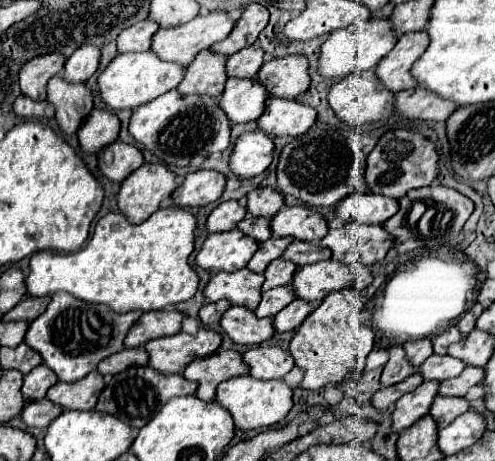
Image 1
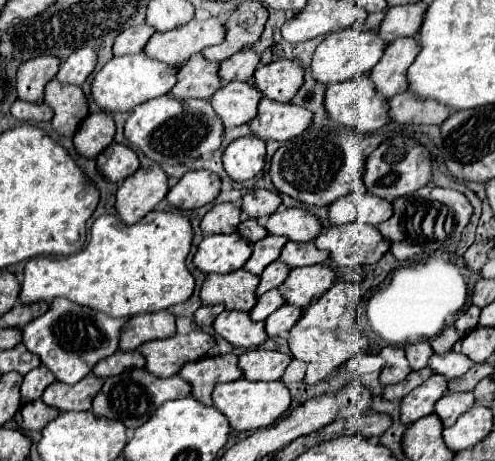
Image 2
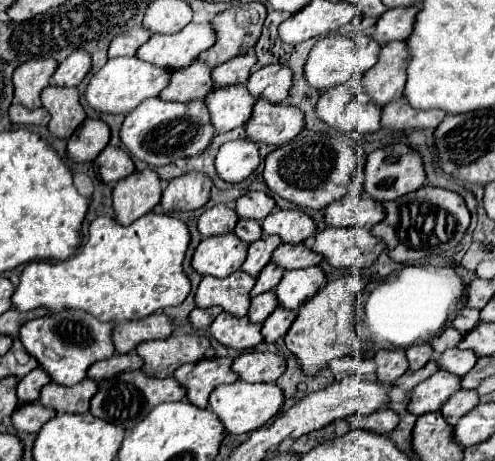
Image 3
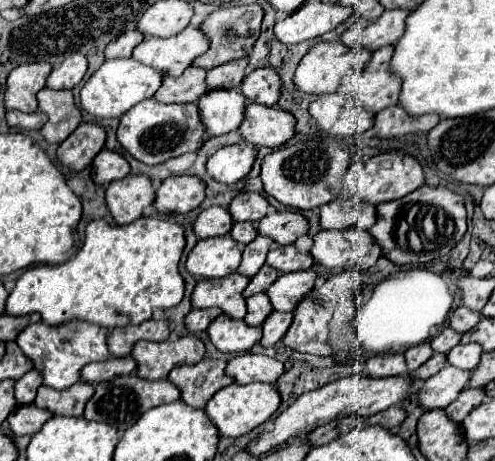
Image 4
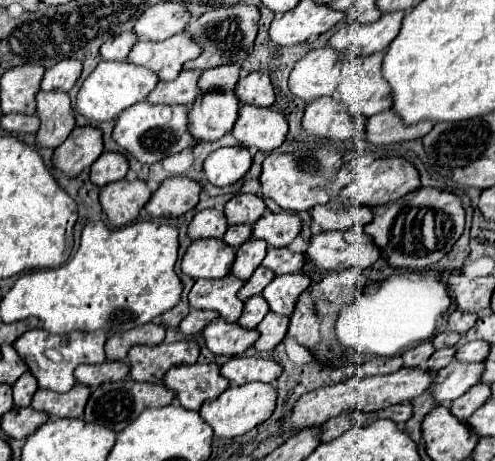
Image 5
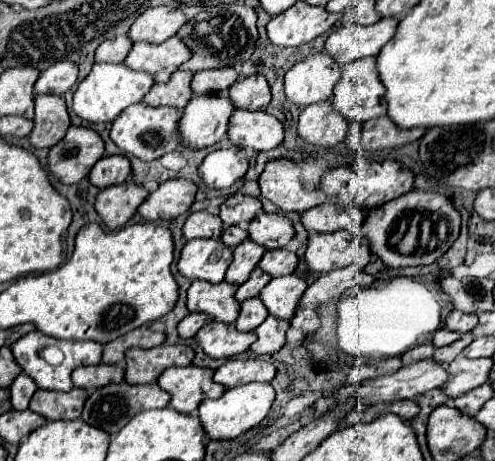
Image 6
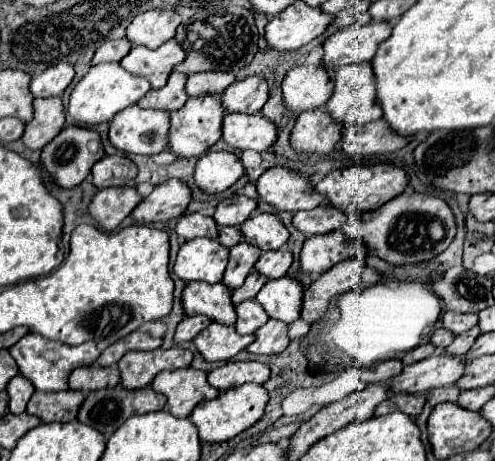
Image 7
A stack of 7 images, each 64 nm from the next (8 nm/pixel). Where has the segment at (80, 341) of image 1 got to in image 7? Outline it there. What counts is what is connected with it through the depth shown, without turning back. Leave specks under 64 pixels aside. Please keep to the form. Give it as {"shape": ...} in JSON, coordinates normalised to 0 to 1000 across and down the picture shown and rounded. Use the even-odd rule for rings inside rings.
{"shape":[[[61,720],[48,733],[40,733],[24,755],[20,768],[28,772],[40,816],[48,816],[53,824],[65,829],[65,837],[73,846],[85,850],[121,850],[137,842],[137,816],[145,811],[145,803],[162,798],[162,794],[182,794],[198,772],[198,755],[194,746],[162,746],[162,751],[129,751],[129,746],[113,746],[105,738],[89,738],[89,729]],[[101,837],[101,842],[89,842]]]}

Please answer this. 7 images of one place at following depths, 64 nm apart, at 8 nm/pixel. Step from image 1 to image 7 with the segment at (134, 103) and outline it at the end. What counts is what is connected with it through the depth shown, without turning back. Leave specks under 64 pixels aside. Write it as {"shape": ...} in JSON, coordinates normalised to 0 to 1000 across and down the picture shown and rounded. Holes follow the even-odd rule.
{"shape":[[[198,139],[198,143],[186,143],[178,161],[149,187],[133,243],[158,269],[170,269],[170,273],[222,265],[242,239],[275,226],[299,195],[303,195],[303,178],[295,169],[255,156],[242,139]]]}

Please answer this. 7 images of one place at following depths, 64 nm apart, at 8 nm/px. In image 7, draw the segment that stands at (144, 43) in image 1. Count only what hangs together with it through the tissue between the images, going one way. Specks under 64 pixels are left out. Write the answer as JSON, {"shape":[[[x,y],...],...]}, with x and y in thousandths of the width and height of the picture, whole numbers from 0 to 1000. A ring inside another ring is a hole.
{"shape":[[[246,82],[246,87],[218,87],[218,91],[210,91],[198,108],[194,108],[194,117],[190,117],[190,126],[186,126],[186,139],[206,139],[206,134],[242,134],[259,113],[263,113],[263,95],[259,95],[259,87],[255,82]]]}

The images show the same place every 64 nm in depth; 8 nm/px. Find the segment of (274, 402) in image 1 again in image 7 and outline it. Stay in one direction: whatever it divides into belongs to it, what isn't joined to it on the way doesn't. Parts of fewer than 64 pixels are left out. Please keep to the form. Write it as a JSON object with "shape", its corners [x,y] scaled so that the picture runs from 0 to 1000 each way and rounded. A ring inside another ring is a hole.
{"shape":[[[489,833],[481,842],[444,850],[444,859],[432,863],[432,868],[404,872],[388,889],[384,911],[404,937],[404,959],[416,959],[416,963],[457,959],[457,954],[473,950],[477,941],[493,937],[497,928],[505,928],[517,911],[525,911],[525,902],[533,898],[537,872],[541,872],[541,850],[529,837],[521,837],[521,833]]]}

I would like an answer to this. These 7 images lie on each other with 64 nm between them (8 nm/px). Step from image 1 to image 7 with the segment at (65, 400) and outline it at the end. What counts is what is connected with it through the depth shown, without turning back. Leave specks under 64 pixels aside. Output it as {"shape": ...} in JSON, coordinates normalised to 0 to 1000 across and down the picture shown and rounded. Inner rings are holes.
{"shape":[[[154,846],[69,850],[53,894],[81,907],[85,915],[145,915],[166,872],[170,855]]]}

